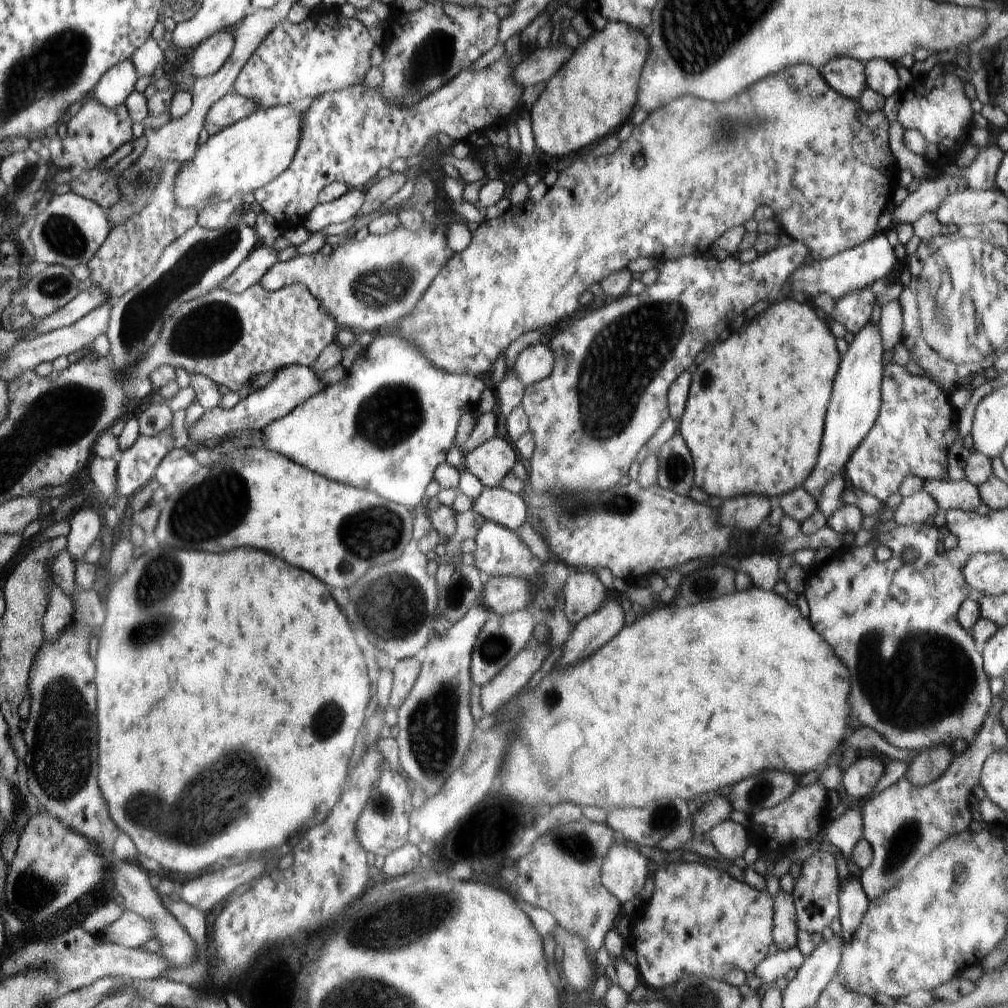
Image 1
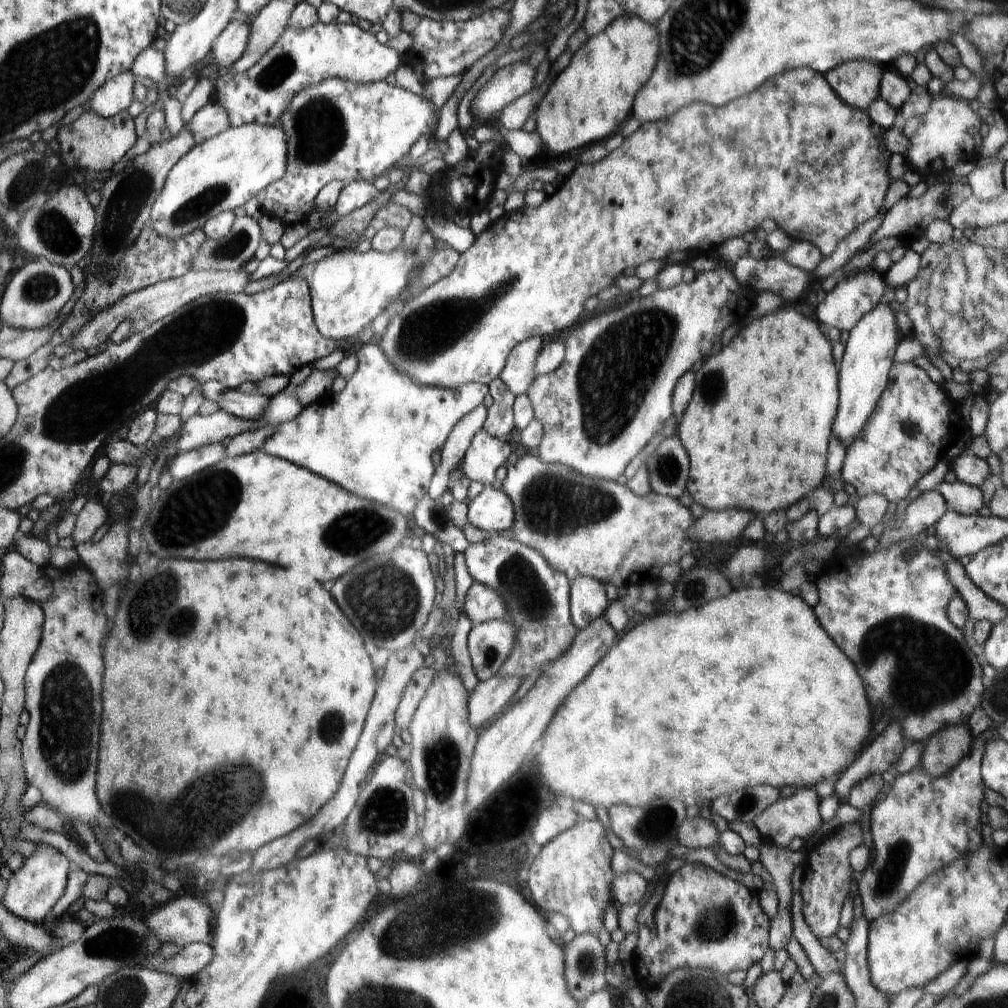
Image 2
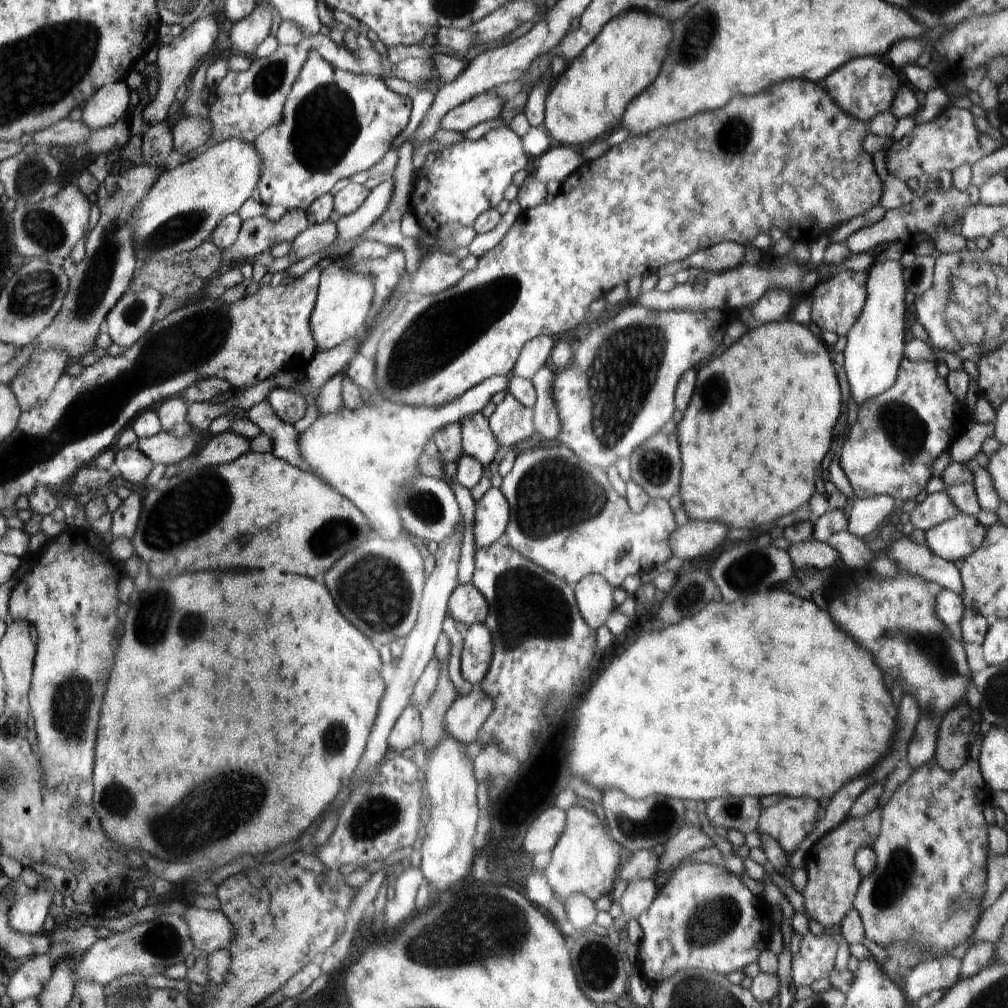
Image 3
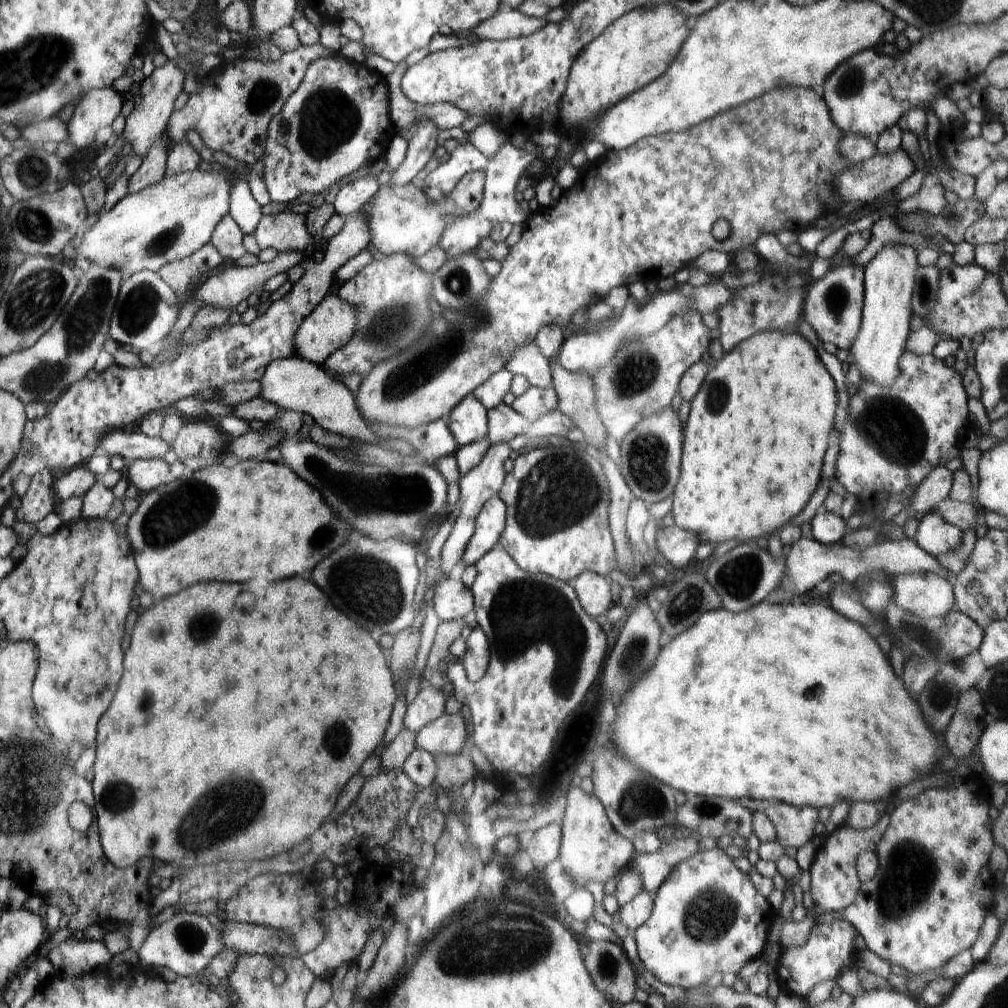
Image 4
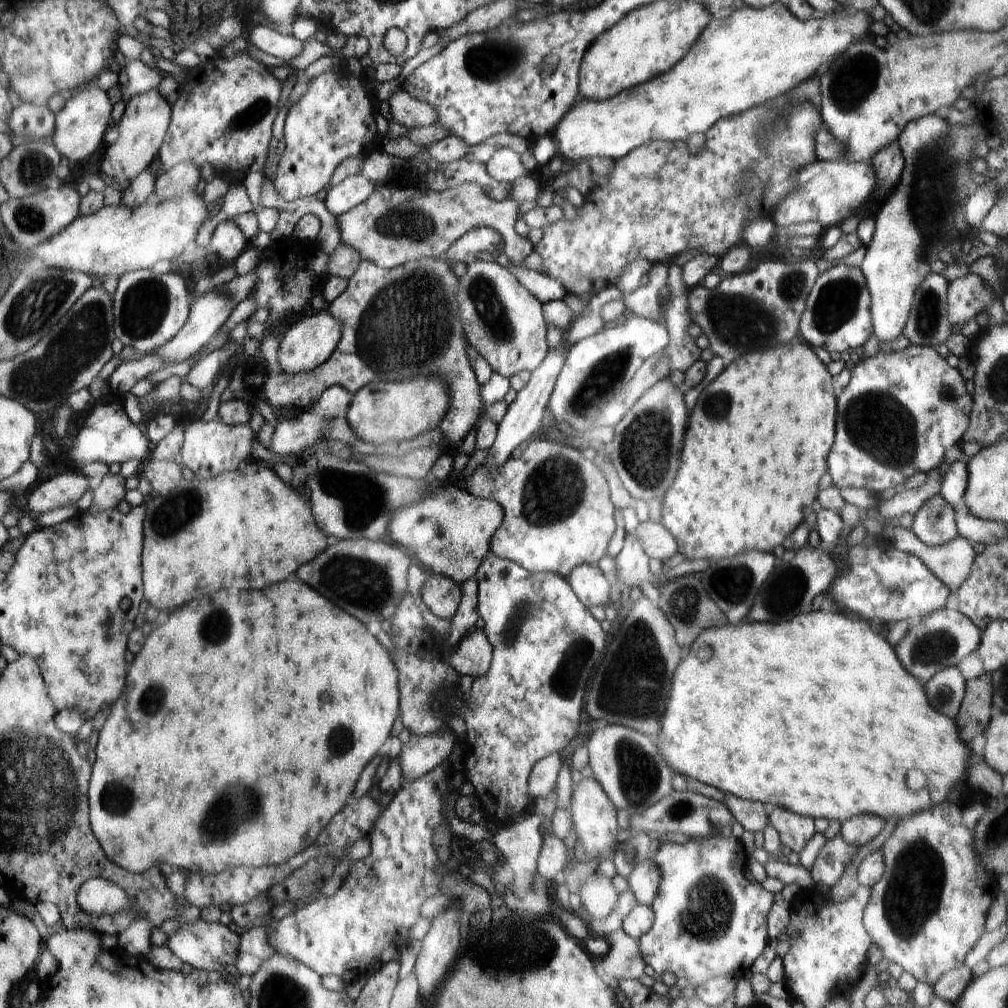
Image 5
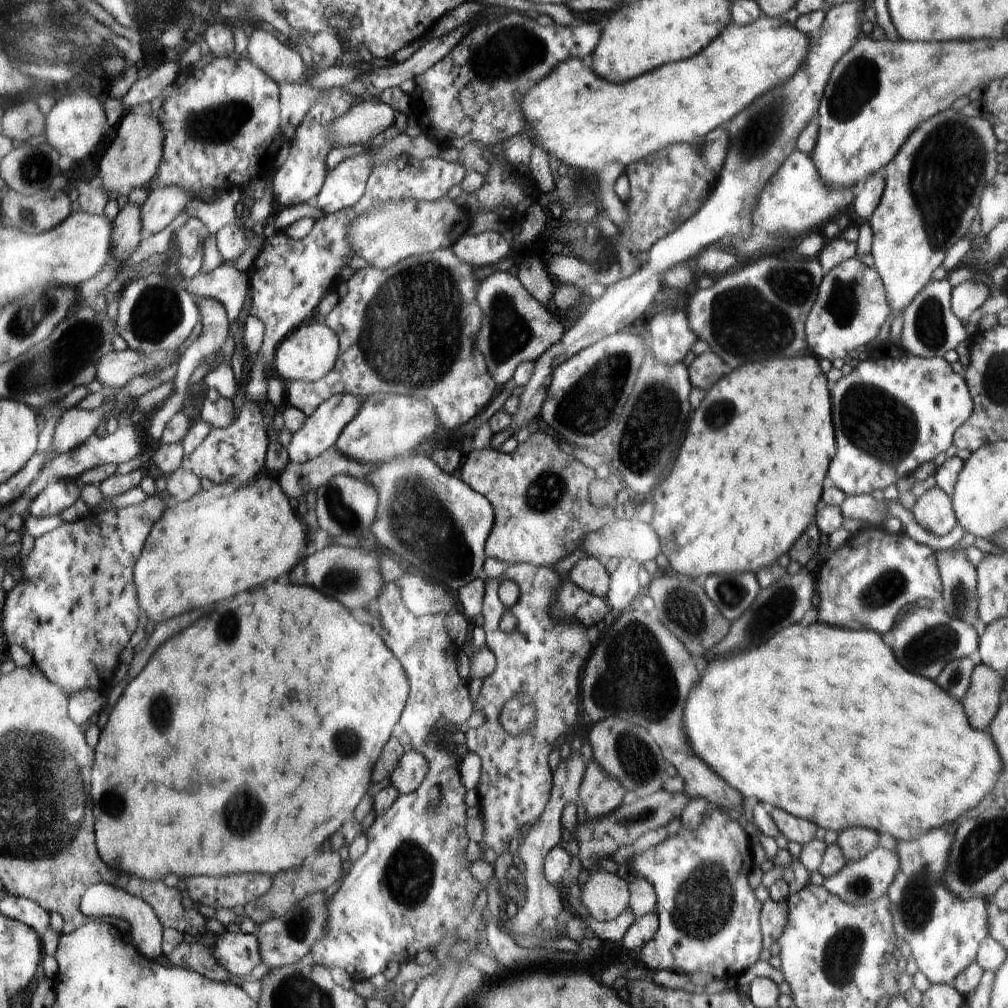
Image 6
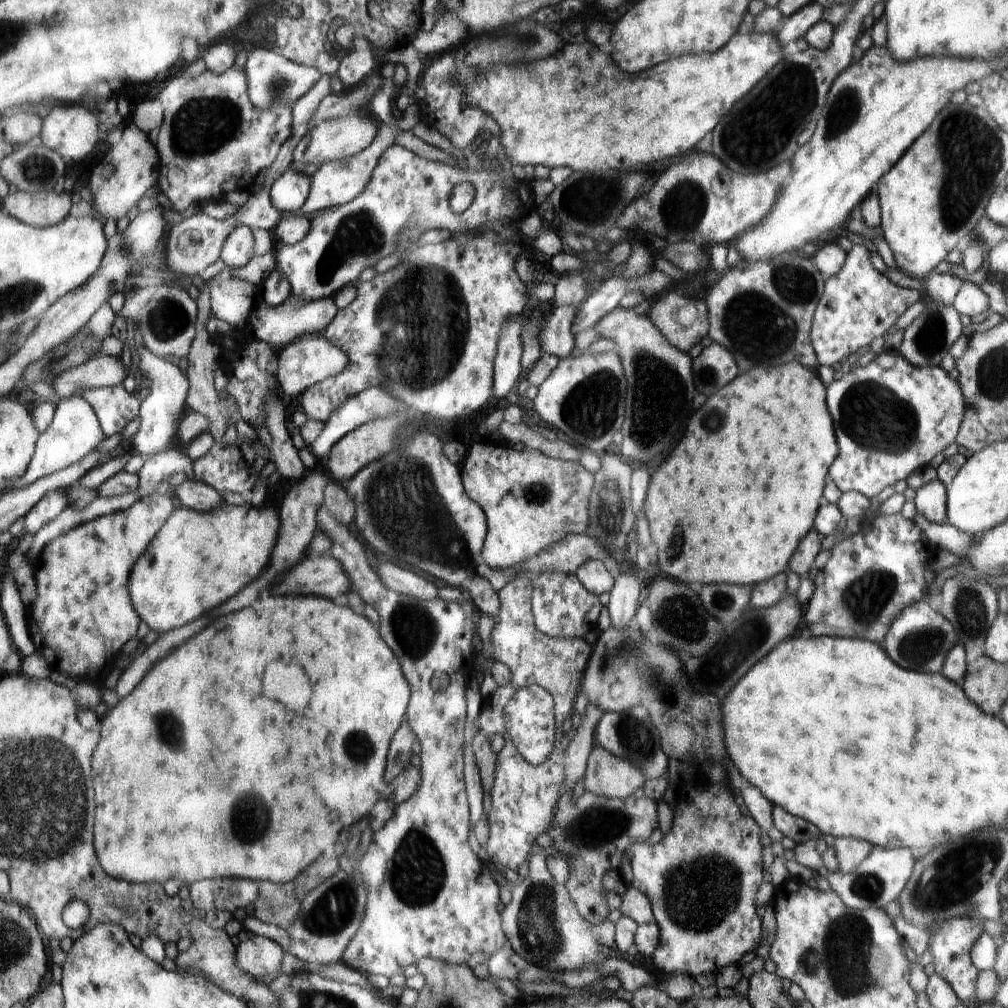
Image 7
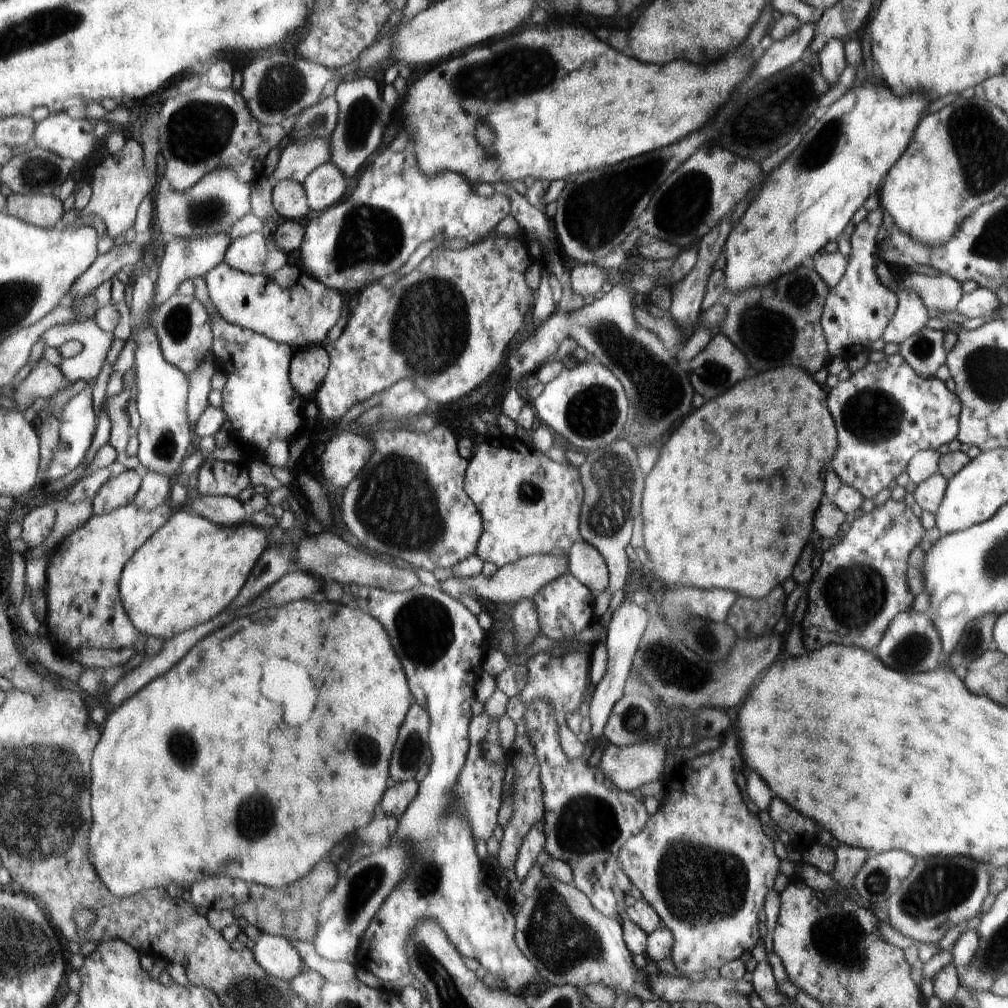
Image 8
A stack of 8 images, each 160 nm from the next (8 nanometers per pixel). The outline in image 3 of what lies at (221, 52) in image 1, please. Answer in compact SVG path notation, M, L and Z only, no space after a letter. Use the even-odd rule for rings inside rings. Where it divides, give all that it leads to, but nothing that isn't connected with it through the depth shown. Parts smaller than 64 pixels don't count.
M258 1L256 8L242 20L235 22L230 31L231 44L238 52L244 52L244 56L249 58L254 57L255 50L258 45L270 35L270 28L272 28L272 12L274 12L272 3L266 1Z

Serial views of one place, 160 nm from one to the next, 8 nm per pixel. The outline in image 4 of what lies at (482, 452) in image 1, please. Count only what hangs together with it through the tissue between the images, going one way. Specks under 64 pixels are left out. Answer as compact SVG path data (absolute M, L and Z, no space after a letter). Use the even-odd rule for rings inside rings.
M472 394L457 406L446 421L459 448L486 438L489 432L488 411Z

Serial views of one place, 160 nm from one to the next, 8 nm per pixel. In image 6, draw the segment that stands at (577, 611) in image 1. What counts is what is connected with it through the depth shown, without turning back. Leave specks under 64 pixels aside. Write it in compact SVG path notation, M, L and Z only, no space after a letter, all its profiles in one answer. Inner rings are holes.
M588 556L588 558L578 560L574 568L566 574L566 577L588 594L600 598L606 597L608 572L595 557Z

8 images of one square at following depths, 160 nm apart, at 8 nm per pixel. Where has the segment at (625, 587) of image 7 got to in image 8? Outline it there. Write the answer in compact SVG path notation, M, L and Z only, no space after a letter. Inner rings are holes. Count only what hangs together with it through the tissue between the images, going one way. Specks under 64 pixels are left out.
M623 600L618 603L617 609L612 613L607 627L605 644L607 646L608 666L603 679L595 686L594 694L589 702L589 716L591 731L589 739L595 742L603 735L604 727L610 718L614 705L625 695L628 690L628 674L633 667L633 660L638 652L643 632L647 627L650 615L635 602Z

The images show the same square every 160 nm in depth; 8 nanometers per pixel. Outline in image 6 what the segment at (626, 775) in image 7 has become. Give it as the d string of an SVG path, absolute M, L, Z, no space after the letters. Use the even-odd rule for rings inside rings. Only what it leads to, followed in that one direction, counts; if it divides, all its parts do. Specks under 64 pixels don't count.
M594 760L585 768L585 776L579 789L579 804L586 810L587 820L606 818L623 805L625 790L616 778L610 778Z

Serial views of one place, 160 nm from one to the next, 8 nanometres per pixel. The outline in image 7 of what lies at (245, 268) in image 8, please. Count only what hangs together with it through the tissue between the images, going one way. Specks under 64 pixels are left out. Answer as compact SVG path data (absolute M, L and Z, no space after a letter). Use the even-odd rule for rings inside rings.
M248 225L236 227L222 244L220 260L225 267L241 268L255 256L254 233Z

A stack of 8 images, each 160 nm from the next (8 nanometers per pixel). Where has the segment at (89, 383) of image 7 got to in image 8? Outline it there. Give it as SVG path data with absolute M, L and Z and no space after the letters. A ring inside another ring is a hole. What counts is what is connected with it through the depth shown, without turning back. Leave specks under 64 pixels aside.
M41 361L30 371L30 375L16 386L12 400L17 403L18 408L30 411L34 400L48 399L56 392L68 388L70 384L74 384L74 382L70 382L66 378L60 365Z

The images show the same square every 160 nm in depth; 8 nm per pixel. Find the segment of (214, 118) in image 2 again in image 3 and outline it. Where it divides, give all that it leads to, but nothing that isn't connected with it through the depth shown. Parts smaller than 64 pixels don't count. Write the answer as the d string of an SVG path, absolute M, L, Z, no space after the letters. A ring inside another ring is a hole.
M186 117L174 126L171 133L174 149L186 156L188 152L202 148L211 138L211 122L209 119Z

